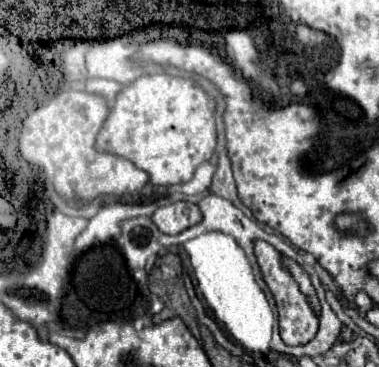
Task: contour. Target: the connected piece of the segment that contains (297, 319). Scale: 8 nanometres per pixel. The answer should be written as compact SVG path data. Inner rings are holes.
M256 241L256 257L258 257L262 277L268 283L268 287L276 299L278 317L280 317L280 335L282 335L284 343L286 345L308 343L318 331L318 315L312 311L312 307L308 307L308 297L300 291L300 287L296 287L296 281L292 279L292 275L288 275L288 271L284 271L284 263L280 263L280 253L272 245L268 245L266 241Z

